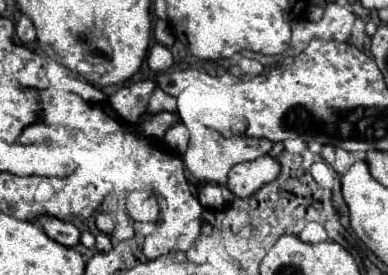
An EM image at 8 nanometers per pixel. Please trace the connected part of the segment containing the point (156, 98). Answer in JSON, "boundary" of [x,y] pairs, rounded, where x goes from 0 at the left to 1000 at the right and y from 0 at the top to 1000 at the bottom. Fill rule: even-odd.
{"boundary":[[[399,324],[389,360],[384,360],[384,404],[389,411],[410,411],[410,404],[430,404],[451,389],[451,360],[436,353],[430,338],[420,338],[415,324]]]}

